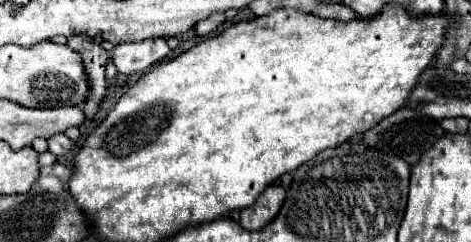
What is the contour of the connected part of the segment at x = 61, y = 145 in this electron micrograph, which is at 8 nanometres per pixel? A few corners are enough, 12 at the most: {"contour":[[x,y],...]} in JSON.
{"contour":[[63,133],[53,135],[49,151],[53,155],[63,155],[71,147],[75,147],[71,139]]}

